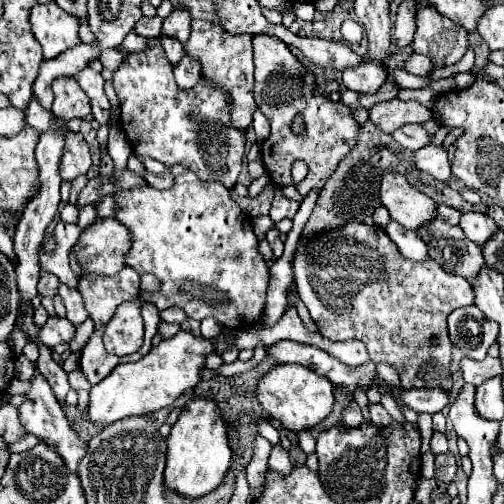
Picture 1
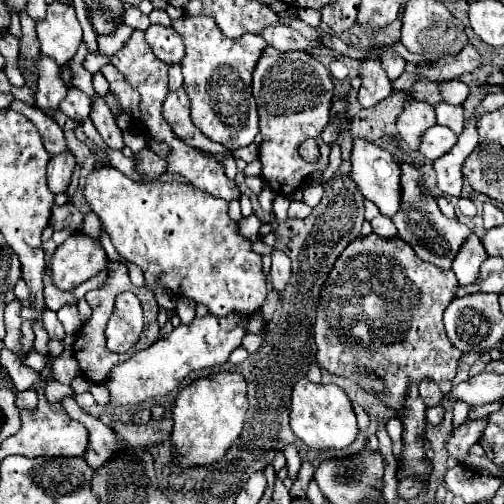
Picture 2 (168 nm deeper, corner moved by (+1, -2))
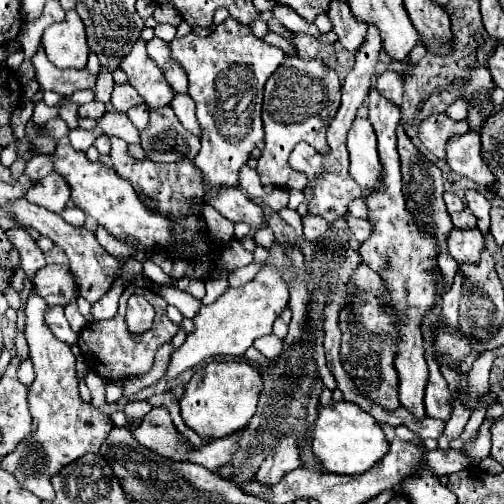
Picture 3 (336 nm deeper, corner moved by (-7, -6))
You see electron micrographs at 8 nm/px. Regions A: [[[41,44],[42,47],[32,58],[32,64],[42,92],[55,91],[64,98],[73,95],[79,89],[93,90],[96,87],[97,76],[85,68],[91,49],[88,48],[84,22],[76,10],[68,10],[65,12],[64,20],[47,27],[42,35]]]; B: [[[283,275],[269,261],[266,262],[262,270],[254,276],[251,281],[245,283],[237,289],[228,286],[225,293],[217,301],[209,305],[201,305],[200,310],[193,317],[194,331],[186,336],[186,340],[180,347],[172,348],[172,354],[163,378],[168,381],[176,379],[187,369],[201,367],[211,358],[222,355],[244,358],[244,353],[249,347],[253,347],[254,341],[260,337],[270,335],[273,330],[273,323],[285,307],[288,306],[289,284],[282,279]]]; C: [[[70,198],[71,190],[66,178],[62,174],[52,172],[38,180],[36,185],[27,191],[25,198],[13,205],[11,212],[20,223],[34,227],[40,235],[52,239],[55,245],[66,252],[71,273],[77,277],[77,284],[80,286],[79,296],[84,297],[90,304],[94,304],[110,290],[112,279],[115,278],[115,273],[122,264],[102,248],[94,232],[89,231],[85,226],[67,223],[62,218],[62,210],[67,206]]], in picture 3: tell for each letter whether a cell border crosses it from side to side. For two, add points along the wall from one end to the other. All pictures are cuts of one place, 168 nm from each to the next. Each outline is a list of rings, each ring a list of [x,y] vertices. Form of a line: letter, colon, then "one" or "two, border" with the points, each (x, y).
A: two, border (42, 46), (44, 54), (59, 68), (84, 69)
B: one
C: two, border (25, 198), (30, 202), (45, 206), (60, 214)

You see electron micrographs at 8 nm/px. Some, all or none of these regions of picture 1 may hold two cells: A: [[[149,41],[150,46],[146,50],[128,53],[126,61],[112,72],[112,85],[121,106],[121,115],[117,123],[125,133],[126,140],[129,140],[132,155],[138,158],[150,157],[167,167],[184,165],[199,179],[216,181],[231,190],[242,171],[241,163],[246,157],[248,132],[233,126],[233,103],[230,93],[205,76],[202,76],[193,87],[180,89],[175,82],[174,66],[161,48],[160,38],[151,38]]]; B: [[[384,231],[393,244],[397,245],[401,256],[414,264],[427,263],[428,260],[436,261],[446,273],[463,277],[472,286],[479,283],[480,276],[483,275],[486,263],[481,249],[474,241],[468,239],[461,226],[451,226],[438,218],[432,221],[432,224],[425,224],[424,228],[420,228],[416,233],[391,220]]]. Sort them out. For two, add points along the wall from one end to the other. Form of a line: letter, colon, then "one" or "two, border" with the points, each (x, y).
A: one
B: two, border (417, 233), (426, 243), (430, 259)

